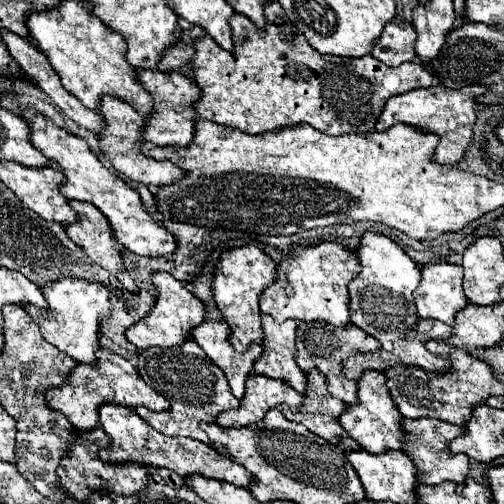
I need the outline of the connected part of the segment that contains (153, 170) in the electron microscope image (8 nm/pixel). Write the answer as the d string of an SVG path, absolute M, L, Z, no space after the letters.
M105 96L101 100L101 114L107 122L107 128L99 136L99 144L101 144L103 152L109 156L115 170L129 176L135 182L141 182L141 184L153 186L153 188L169 186L169 184L181 180L183 172L173 162L159 162L159 160L153 160L153 158L143 154L143 150L141 150L143 144L145 144L143 132L145 132L145 124L147 124L145 116L139 116L135 108L131 108L123 100L117 100L117 98L111 98L111 96Z

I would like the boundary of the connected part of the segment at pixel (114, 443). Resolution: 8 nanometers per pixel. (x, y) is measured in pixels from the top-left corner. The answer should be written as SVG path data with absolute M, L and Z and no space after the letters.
M103 404L99 410L99 420L107 436L111 438L111 450L101 452L107 462L115 464L125 464L125 462L137 462L141 466L153 466L153 468L167 468L181 478L201 474L205 478L215 478L223 480L235 486L249 486L253 484L253 476L245 472L245 468L237 462L233 462L229 456L219 454L213 450L209 444L203 444L193 438L181 438L181 436L163 436L161 432L155 432L137 412L123 408L123 406L113 406L113 404Z

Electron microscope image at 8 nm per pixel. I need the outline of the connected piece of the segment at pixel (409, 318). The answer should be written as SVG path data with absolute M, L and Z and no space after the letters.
M367 232L361 238L357 260L363 270L355 280L349 282L351 322L369 336L377 338L385 350L393 350L393 342L399 338L403 340L419 322L413 290L419 286L421 272L403 248L399 248L391 238L373 232Z

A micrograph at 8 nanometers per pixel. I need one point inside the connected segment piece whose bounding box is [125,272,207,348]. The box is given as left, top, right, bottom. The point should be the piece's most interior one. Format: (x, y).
(178, 311)

